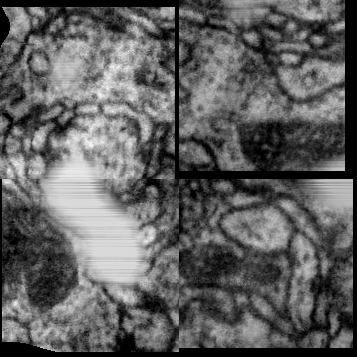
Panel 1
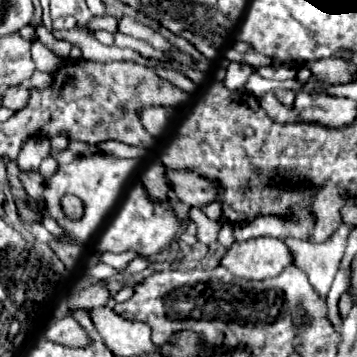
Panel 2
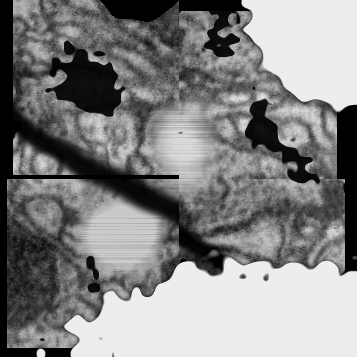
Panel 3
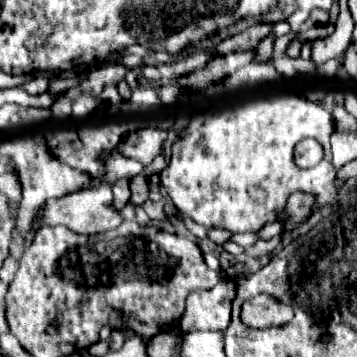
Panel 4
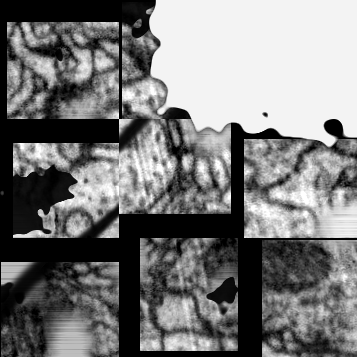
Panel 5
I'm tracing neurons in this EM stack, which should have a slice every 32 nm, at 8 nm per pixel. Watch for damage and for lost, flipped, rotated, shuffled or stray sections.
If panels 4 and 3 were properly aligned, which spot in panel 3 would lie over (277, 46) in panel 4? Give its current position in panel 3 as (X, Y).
(56, 50)

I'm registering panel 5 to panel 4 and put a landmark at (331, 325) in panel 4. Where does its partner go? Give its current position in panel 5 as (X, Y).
(29, 353)

